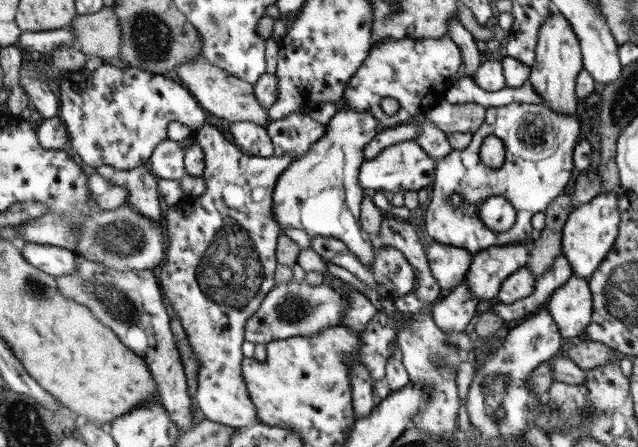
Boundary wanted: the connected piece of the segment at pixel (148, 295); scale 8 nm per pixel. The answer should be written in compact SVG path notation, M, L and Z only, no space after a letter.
M76 255L76 271L73 274L56 276L59 292L72 298L77 304L89 307L95 318L110 328L120 341L147 363L170 420L180 430L193 428L193 405L195 398L188 392L180 352L171 333L171 312L165 303L158 284L157 271L145 269L121 272Z

